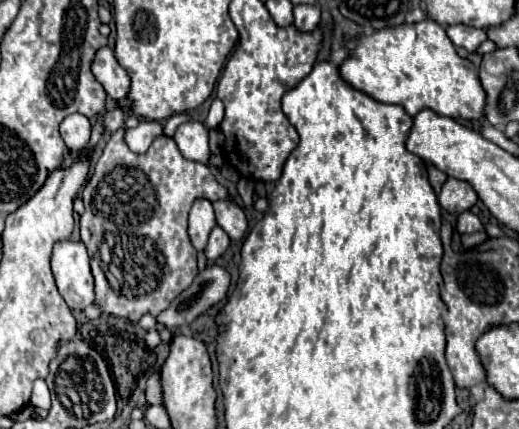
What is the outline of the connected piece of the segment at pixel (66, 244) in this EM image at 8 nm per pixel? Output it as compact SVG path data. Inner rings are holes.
M61 241L53 247L51 271L61 297L71 311L83 311L95 301L89 255L81 241Z

